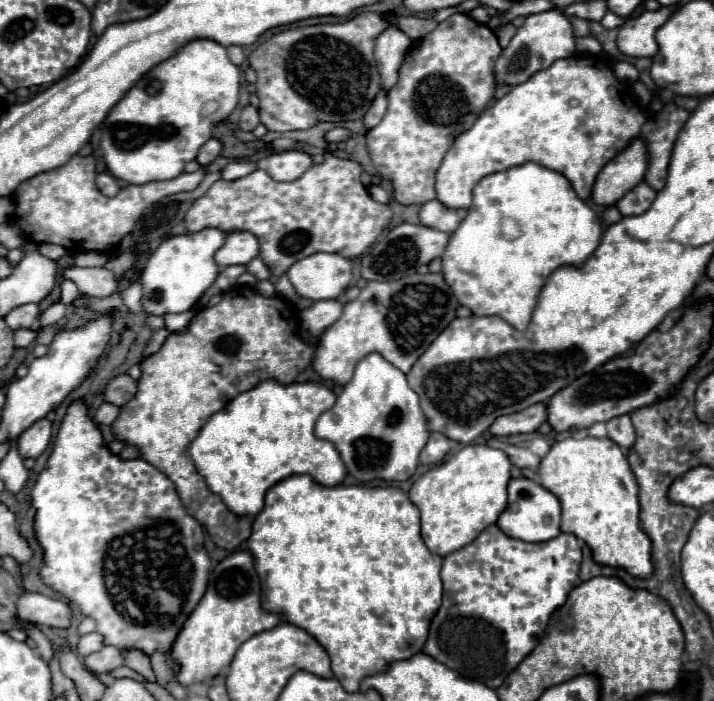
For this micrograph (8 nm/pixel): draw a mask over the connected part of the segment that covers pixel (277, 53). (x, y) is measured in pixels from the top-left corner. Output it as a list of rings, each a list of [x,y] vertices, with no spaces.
[[[365,11],[341,23],[295,27],[289,31],[281,31],[275,33],[265,43],[257,45],[257,49],[249,57],[249,63],[257,73],[255,85],[259,97],[261,123],[269,131],[295,131],[295,129],[307,129],[319,121],[361,119],[371,107],[375,95],[379,93],[381,79],[377,73],[373,47],[375,47],[375,39],[388,26],[388,22],[381,15]]]

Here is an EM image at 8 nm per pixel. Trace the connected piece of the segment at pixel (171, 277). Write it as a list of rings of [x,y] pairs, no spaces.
[[[211,227],[197,233],[187,233],[187,235],[165,239],[159,245],[159,249],[155,249],[149,255],[147,265],[141,273],[143,313],[163,317],[167,313],[189,311],[217,279],[219,267],[213,255],[223,243],[225,243],[225,233],[221,229],[211,229]]]

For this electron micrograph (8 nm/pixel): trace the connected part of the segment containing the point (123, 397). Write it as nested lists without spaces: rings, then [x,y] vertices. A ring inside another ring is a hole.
[[[121,373],[117,375],[115,379],[111,379],[103,391],[103,399],[111,405],[125,405],[129,399],[133,399],[137,391],[137,381],[133,381],[127,373]]]

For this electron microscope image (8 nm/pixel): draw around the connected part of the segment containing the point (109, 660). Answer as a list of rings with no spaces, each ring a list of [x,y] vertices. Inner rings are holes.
[[[103,647],[101,651],[97,653],[91,653],[85,657],[85,667],[95,673],[95,675],[101,675],[101,673],[111,673],[113,669],[121,667],[123,659],[121,659],[121,651],[115,649],[115,647]]]

